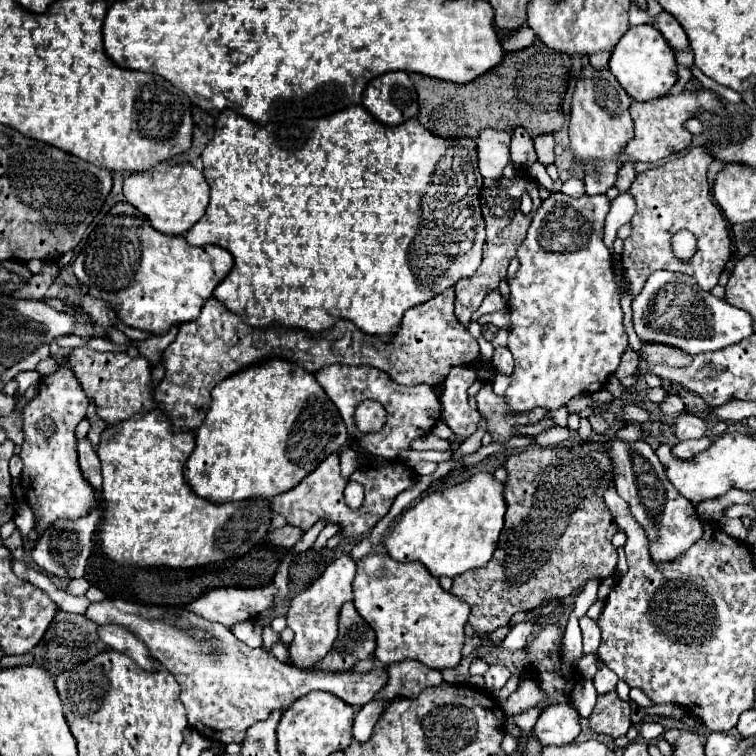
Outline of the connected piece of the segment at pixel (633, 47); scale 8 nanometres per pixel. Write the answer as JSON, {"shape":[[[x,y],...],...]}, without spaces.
{"shape":[[[648,24],[632,26],[620,38],[620,42],[614,46],[612,56],[610,56],[610,72],[614,72],[620,86],[636,102],[650,102],[654,98],[666,96],[678,80],[676,60],[674,60],[672,48],[660,36],[660,32],[654,26],[648,26]]]}

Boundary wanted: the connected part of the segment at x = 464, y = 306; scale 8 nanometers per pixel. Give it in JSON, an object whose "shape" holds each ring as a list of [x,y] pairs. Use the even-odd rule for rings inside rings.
{"shape":[[[520,174],[516,178],[502,178],[488,188],[482,188],[482,216],[486,222],[486,242],[484,242],[484,252],[482,252],[482,264],[478,266],[478,272],[474,272],[474,276],[462,278],[458,280],[458,284],[454,284],[454,292],[456,292],[454,312],[456,312],[458,322],[462,322],[462,326],[470,324],[472,314],[480,308],[486,294],[498,290],[500,280],[506,280],[508,262],[516,256],[516,250],[526,238],[526,230],[532,222],[532,214],[524,216],[520,212],[520,198],[524,194],[532,194],[538,206],[540,198],[536,198],[536,190],[538,188],[534,180],[530,180],[526,174]]]}

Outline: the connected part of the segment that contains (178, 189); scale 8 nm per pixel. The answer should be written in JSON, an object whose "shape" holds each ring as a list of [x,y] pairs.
{"shape":[[[176,164],[162,172],[128,176],[128,180],[124,180],[124,196],[148,218],[152,228],[168,236],[180,236],[204,216],[208,206],[208,184],[204,174],[192,164]]]}

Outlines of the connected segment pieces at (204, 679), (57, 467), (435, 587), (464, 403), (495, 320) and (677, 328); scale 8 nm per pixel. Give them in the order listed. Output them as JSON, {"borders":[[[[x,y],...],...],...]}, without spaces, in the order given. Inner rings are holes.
{"borders":[[[[104,600],[90,604],[84,616],[100,626],[122,624],[144,640],[152,656],[162,662],[180,684],[180,700],[188,714],[188,726],[202,732],[208,740],[224,746],[230,742],[242,742],[252,724],[266,720],[276,710],[286,710],[294,700],[312,690],[330,692],[352,708],[362,708],[388,682],[388,672],[384,668],[372,668],[370,672],[360,674],[354,670],[300,670],[290,664],[282,664],[270,652],[242,644],[230,630],[226,632],[222,624],[212,624],[178,606],[146,606],[126,600]]],[[[62,366],[54,374],[44,376],[44,382],[38,388],[38,396],[32,402],[38,402],[38,406],[26,406],[24,410],[26,438],[20,452],[24,462],[22,486],[26,490],[30,508],[40,518],[38,532],[42,532],[58,518],[74,520],[86,516],[94,506],[100,504],[100,500],[96,498],[96,490],[84,480],[78,468],[74,430],[86,416],[88,398],[84,396],[74,374]]],[[[368,554],[356,564],[352,582],[354,606],[376,632],[374,656],[382,664],[418,660],[428,668],[456,668],[462,660],[464,624],[470,606],[444,592],[434,576],[418,562],[396,562],[388,554]]],[[[458,366],[450,370],[450,376],[444,380],[444,390],[440,396],[442,402],[442,416],[446,418],[448,428],[460,436],[472,436],[478,428],[480,414],[470,408],[466,390],[476,382],[476,372],[468,366]]],[[[498,310],[494,314],[484,314],[482,320],[488,320],[490,324],[496,324],[496,328],[500,328],[500,330],[508,330],[508,326],[510,326],[508,310]]],[[[652,272],[632,300],[632,326],[642,344],[666,344],[682,348],[686,354],[722,350],[754,334],[752,318],[728,302],[702,292],[698,282],[680,272]]]]}

